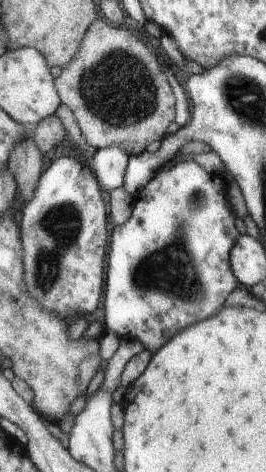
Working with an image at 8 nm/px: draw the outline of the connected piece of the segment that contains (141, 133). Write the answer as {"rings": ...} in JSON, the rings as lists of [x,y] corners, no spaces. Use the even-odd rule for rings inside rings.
{"rings":[[[99,16],[89,27],[79,51],[55,78],[61,102],[66,104],[78,120],[83,139],[96,149],[118,145],[129,155],[139,155],[154,141],[164,140],[170,122],[175,120],[175,94],[164,72],[161,58],[124,26],[107,24]]]}

